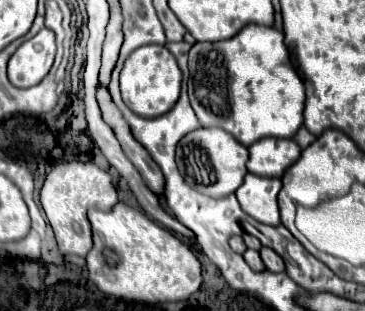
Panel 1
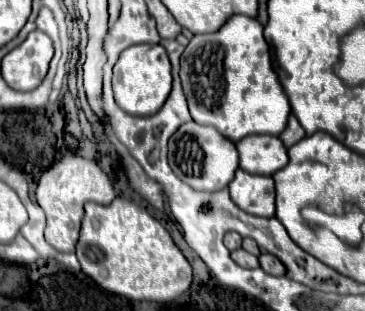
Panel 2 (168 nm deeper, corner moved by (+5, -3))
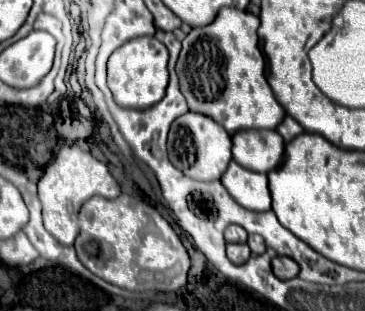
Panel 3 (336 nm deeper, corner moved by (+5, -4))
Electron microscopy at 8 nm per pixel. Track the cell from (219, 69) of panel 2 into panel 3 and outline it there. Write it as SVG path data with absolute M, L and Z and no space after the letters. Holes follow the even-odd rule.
M224 7L210 25L196 27L186 35L176 63L180 91L190 111L212 117L230 135L246 129L276 129L286 115L266 81L266 63L256 35L258 25L258 17Z

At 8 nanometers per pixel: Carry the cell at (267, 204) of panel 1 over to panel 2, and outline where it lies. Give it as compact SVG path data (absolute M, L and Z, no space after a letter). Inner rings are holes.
M242 168L236 170L234 180L228 184L230 196L238 208L248 214L266 216L274 214L274 180L272 176L248 174Z

